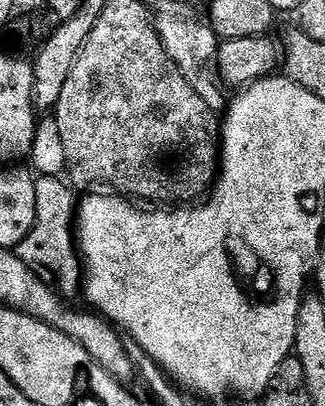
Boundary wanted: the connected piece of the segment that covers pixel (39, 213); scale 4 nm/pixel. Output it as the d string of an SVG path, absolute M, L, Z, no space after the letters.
M39 176L35 182L34 224L30 232L16 247L18 257L32 267L58 269L59 292L66 297L79 294L82 265L76 252L72 232L76 213L76 197L57 176Z

